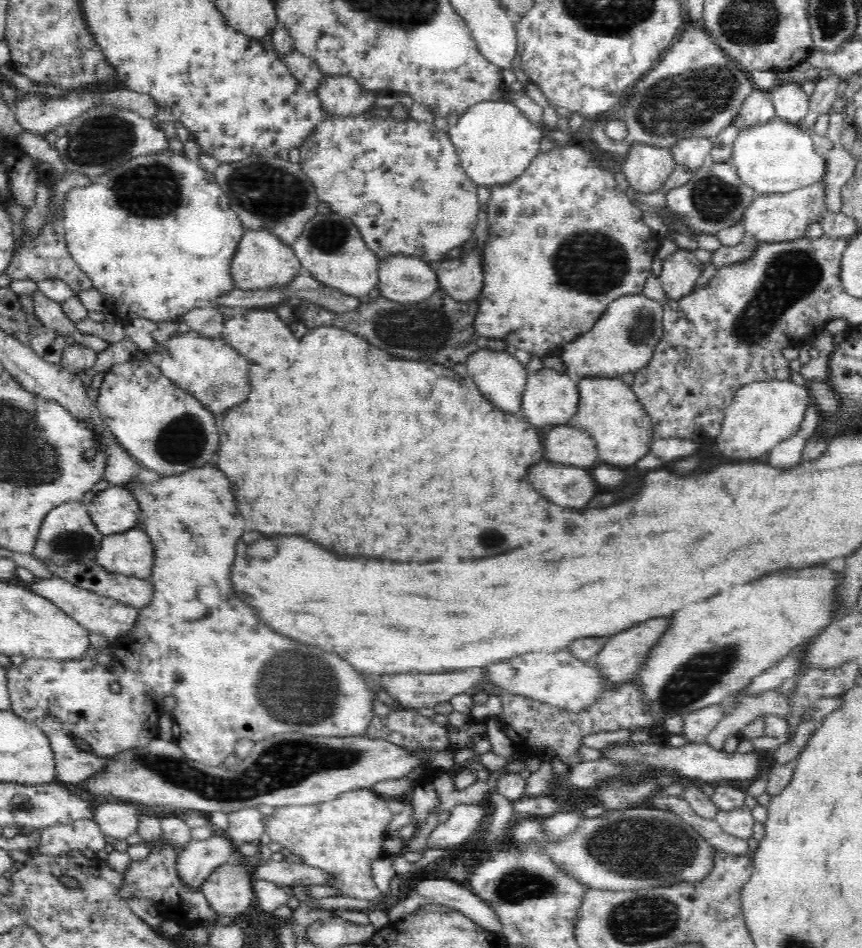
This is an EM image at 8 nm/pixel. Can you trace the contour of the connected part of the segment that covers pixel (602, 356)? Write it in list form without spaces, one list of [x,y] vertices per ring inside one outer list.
[[[626,293],[608,303],[592,328],[574,342],[562,345],[562,364],[575,380],[584,378],[620,378],[626,372],[644,368],[663,335],[663,305],[642,295]]]

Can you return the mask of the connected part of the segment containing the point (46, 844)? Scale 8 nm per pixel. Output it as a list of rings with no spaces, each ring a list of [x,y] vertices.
[[[84,819],[68,824],[48,825],[37,831],[37,841],[31,853],[46,856],[64,856],[74,849],[102,850],[106,844],[96,821]]]

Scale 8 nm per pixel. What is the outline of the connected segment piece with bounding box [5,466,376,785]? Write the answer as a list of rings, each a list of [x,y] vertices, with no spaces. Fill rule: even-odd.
[[[214,466],[206,468],[191,468],[183,474],[176,476],[152,476],[148,481],[141,481],[139,484],[130,484],[128,488],[132,492],[135,500],[140,505],[141,516],[139,520],[144,524],[143,531],[148,535],[149,544],[153,548],[152,572],[149,580],[155,586],[155,596],[150,604],[140,609],[136,622],[123,632],[112,643],[112,660],[108,666],[99,664],[96,660],[84,658],[82,660],[52,660],[40,659],[36,657],[26,658],[20,664],[12,665],[5,669],[5,682],[8,688],[9,703],[11,710],[17,716],[26,721],[32,722],[40,731],[46,733],[49,738],[53,757],[55,760],[55,778],[60,782],[70,782],[70,784],[84,784],[94,776],[100,776],[106,772],[108,760],[120,752],[134,750],[134,748],[146,748],[152,740],[157,738],[157,725],[160,716],[163,716],[164,698],[174,698],[175,707],[169,712],[172,718],[172,733],[174,742],[182,749],[186,758],[204,763],[208,766],[220,767],[222,762],[234,752],[234,745],[238,740],[246,738],[252,742],[266,740],[272,736],[284,735],[288,733],[302,733],[308,736],[360,736],[366,735],[368,726],[374,716],[374,700],[376,692],[368,689],[368,682],[362,678],[362,673],[354,670],[348,662],[340,660],[336,654],[326,652],[318,646],[312,644],[300,644],[298,640],[286,638],[280,632],[274,632],[262,618],[256,614],[250,604],[240,600],[232,592],[230,584],[230,568],[234,560],[234,546],[236,540],[244,534],[244,520],[236,516],[234,510],[234,500],[232,500],[232,490],[228,478]],[[112,684],[118,686],[118,690],[112,688]]]

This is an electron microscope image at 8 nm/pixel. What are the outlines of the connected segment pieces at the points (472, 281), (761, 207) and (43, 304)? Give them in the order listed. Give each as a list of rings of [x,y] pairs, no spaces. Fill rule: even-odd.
[[[469,249],[460,257],[444,260],[435,265],[439,288],[450,298],[457,301],[469,301],[480,292],[481,249]]]
[[[818,184],[804,187],[802,194],[798,189],[788,194],[770,193],[757,194],[753,201],[742,211],[741,222],[746,233],[746,239],[760,241],[761,243],[780,243],[784,241],[802,240],[806,237],[806,224],[816,220],[822,212],[822,190]]]
[[[36,290],[32,294],[32,297],[35,304],[34,315],[44,328],[47,328],[54,332],[54,334],[62,337],[67,337],[76,329],[76,322],[68,320],[61,304],[50,300],[39,290]]]

